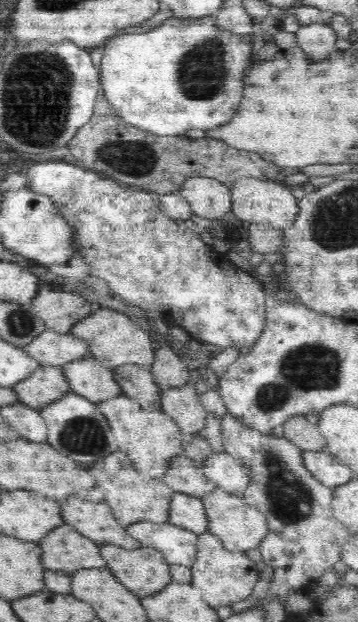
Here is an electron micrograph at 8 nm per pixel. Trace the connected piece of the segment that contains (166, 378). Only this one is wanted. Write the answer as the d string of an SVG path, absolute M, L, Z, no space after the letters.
M168 346L167 349L154 351L154 360L148 367L161 389L181 388L190 382L189 370L182 360L182 354L169 351Z

